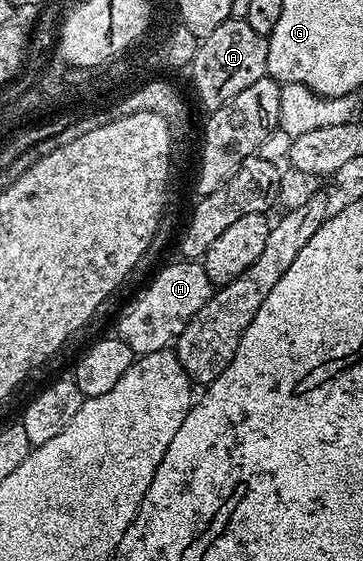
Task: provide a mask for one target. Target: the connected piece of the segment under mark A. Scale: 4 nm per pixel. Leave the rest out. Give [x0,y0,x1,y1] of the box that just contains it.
[188,19,267,111]

